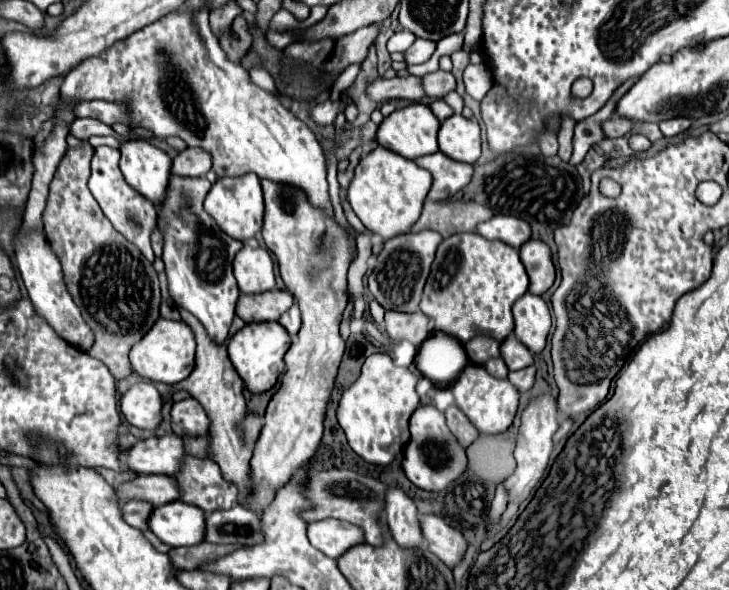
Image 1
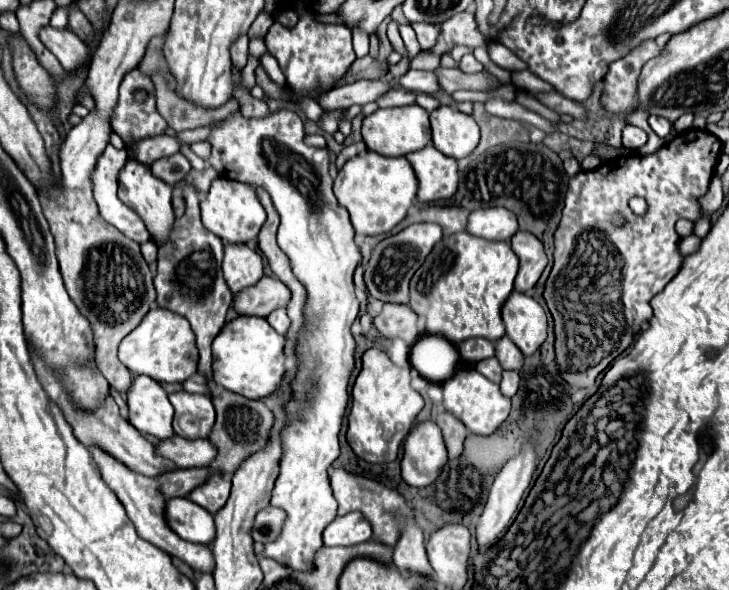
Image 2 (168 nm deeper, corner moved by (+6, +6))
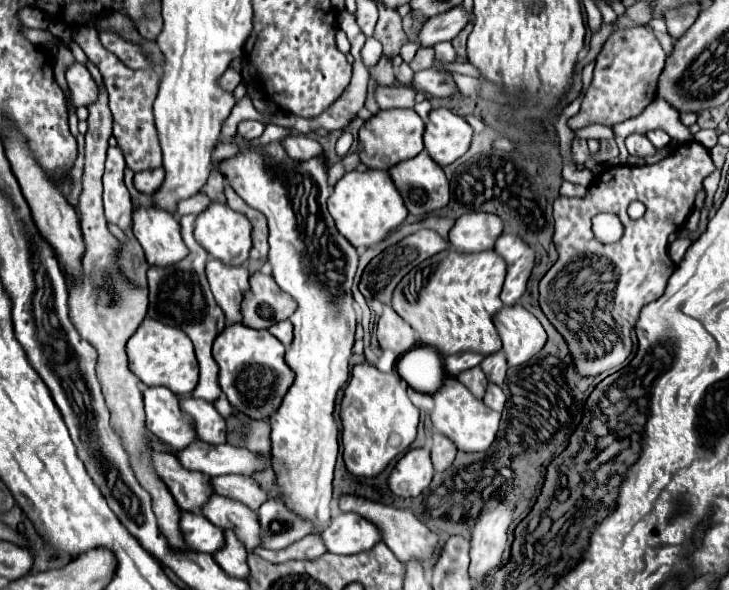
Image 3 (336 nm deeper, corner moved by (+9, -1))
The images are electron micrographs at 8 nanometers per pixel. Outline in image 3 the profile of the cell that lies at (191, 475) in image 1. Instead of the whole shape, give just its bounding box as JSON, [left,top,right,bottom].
[201,495,259,551]

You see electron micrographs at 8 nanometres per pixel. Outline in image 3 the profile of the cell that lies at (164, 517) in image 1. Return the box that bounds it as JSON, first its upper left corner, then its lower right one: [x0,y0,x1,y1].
[179,511,221,555]

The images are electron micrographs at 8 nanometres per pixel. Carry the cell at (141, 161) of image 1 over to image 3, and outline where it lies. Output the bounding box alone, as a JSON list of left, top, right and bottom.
[133,205,189,267]

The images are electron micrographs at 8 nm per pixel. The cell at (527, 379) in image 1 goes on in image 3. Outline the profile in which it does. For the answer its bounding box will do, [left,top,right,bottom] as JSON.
[483,383,507,411]

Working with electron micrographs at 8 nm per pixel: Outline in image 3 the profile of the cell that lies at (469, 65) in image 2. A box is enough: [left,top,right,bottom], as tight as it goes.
[433,41,457,63]

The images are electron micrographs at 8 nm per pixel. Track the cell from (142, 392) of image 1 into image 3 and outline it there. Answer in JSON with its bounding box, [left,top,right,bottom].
[145,387,195,451]

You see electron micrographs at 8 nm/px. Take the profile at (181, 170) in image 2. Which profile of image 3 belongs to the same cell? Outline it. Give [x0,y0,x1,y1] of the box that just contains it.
[135,167,165,193]

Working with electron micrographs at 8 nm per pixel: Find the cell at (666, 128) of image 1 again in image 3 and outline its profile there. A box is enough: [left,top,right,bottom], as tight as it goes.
[647,129,671,149]

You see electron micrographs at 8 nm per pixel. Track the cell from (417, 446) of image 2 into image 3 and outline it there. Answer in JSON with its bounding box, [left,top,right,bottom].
[389,447,433,497]

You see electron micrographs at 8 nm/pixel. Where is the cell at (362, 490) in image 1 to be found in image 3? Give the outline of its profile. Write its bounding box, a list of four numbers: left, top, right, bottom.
[339,495,437,563]

